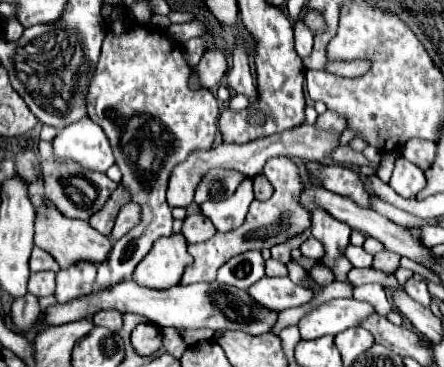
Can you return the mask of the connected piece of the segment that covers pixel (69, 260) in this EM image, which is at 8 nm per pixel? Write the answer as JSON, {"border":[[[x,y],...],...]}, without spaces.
{"border":[[[29,194],[33,206],[35,206],[35,246],[49,252],[59,268],[69,268],[69,264],[75,264],[77,260],[93,260],[103,262],[109,256],[111,242],[107,236],[97,232],[87,220],[73,220],[57,212],[55,206],[51,206],[41,194]]]}

